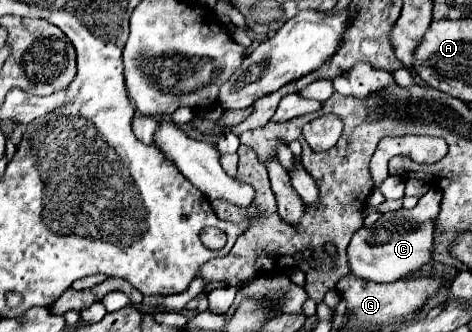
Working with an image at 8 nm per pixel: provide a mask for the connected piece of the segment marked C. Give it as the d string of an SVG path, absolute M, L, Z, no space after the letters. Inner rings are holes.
M429 188L429 192L421 196L415 208L399 208L397 212L381 214L379 222L369 228L363 226L361 230L357 230L347 250L351 272L357 274L357 278L371 282L395 282L429 264L433 260L435 248L435 218L439 214L439 202L441 190Z

